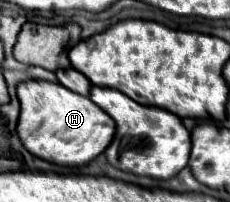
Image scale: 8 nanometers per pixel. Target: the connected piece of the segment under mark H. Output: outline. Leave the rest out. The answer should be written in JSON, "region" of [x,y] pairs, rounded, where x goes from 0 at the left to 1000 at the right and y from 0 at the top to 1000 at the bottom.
{"region":[[[200,396],[87,406],[70,455],[87,495],[78,673],[104,733],[122,733],[122,752],[157,762],[165,782],[270,822],[365,822],[443,762],[487,703],[487,584],[461,554],[435,554],[435,535],[417,535],[391,485],[313,455],[270,416]]]}

